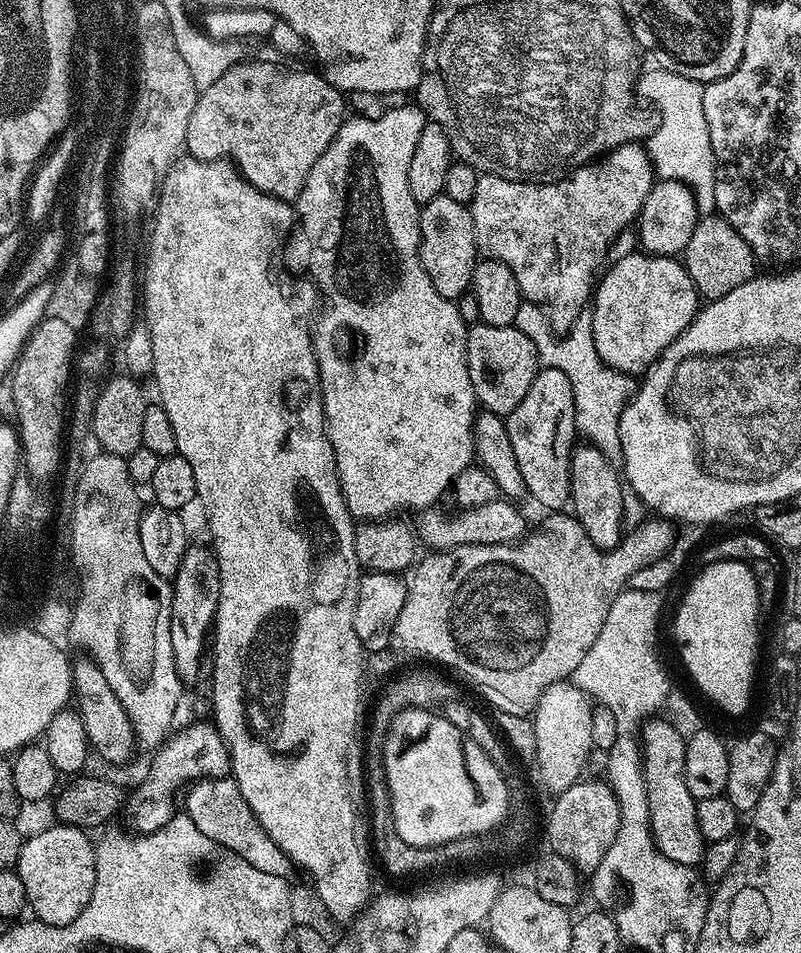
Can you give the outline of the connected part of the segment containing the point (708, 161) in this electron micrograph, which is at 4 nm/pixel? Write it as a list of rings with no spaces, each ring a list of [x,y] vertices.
[[[652,66],[649,72],[648,69],[641,71],[638,96],[641,101],[660,111],[660,129],[651,133],[646,144],[655,175],[661,180],[682,182],[692,189],[696,196],[696,207],[701,213],[715,213],[716,155],[712,152],[710,130],[706,126],[706,110],[702,110],[704,84],[670,68]]]

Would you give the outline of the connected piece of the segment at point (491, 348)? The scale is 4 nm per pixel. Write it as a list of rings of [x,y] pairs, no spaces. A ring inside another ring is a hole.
[[[479,322],[468,330],[468,369],[479,407],[507,418],[514,406],[526,398],[526,390],[530,390],[530,382],[534,382],[538,371],[536,347],[522,330],[514,326],[507,328]]]

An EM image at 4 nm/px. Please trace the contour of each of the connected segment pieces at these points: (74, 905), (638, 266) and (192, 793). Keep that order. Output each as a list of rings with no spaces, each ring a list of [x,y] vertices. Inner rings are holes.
[[[56,822],[51,828],[27,837],[21,843],[20,856],[16,859],[14,871],[18,878],[22,878],[22,886],[26,886],[27,907],[32,908],[31,915],[35,919],[50,926],[66,926],[86,910],[86,902],[90,902],[90,894],[94,894],[96,881],[96,846],[85,829],[72,827],[68,824]]]
[[[637,250],[615,261],[611,267],[608,273],[605,271],[599,277],[590,301],[594,350],[598,350],[598,358],[614,370],[643,374],[687,330],[702,307],[702,297],[683,263],[670,256],[650,256]]]
[[[228,776],[197,780],[183,796],[183,811],[190,818],[190,822],[194,822],[194,826],[198,826],[198,830],[202,830],[202,834],[206,834],[206,838],[210,838],[217,849],[225,848],[232,852],[228,854],[235,859],[245,860],[250,866],[254,866],[254,870],[291,877],[291,872],[294,872],[291,858],[277,846],[270,834],[266,834],[266,830],[262,830],[254,810],[246,806],[246,798],[242,798],[235,780]]]

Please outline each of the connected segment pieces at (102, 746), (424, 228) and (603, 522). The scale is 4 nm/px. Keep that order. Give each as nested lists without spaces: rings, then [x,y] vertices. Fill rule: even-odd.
[[[91,658],[83,659],[80,661],[77,659],[72,665],[72,691],[74,693],[75,711],[79,712],[82,718],[82,726],[86,726],[86,734],[88,735],[91,751],[93,753],[98,752],[100,757],[112,764],[122,764],[138,748],[132,723],[122,706],[122,702],[118,702],[114,690],[110,690],[110,682],[106,682],[106,674],[102,674],[102,670],[96,665],[95,660]]]
[[[443,194],[423,205],[420,210],[420,264],[430,282],[434,282],[434,290],[438,290],[442,298],[457,301],[471,289],[477,263],[478,249],[471,207],[454,202],[454,198]]]
[[[584,442],[573,447],[570,462],[570,478],[572,479],[570,508],[576,521],[582,526],[586,538],[590,538],[590,542],[604,552],[618,547],[626,535],[626,527],[624,528],[626,484],[617,465],[615,468],[612,464],[615,463],[609,456],[602,454],[602,450],[598,450],[590,443]]]

